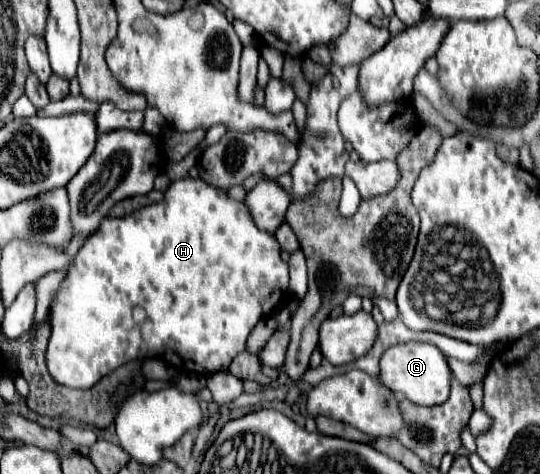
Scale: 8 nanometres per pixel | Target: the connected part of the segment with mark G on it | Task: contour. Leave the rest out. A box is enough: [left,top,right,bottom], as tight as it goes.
[381,342,451,406]

